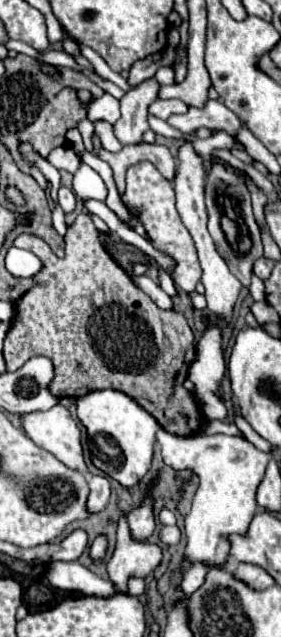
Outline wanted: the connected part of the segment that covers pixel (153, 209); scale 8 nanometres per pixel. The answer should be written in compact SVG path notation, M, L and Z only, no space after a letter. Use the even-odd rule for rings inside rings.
M141 161L127 169L127 187L121 199L125 205L141 209L141 225L145 227L151 245L175 261L175 267L171 269L175 285L185 293L195 291L195 285L201 279L201 265L197 265L197 249L193 249L193 239L189 237L189 231L181 223L181 217L175 209L175 191L171 181L165 181L165 177L161 177L161 173L157 173L149 161Z

